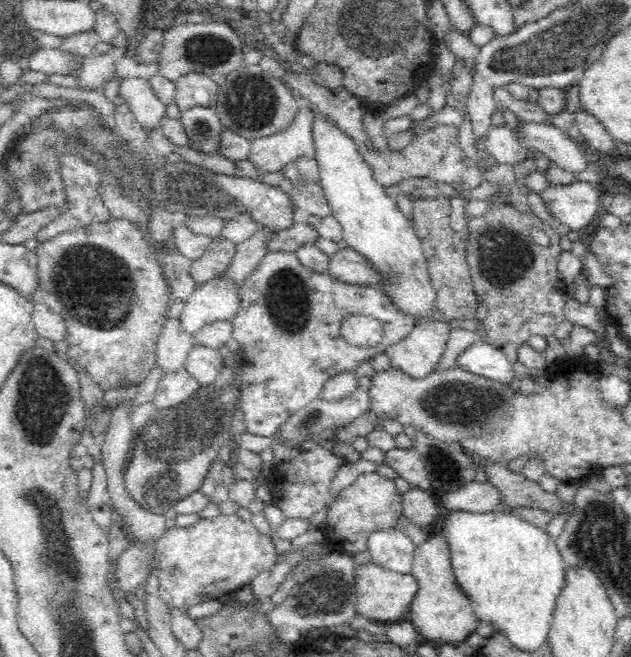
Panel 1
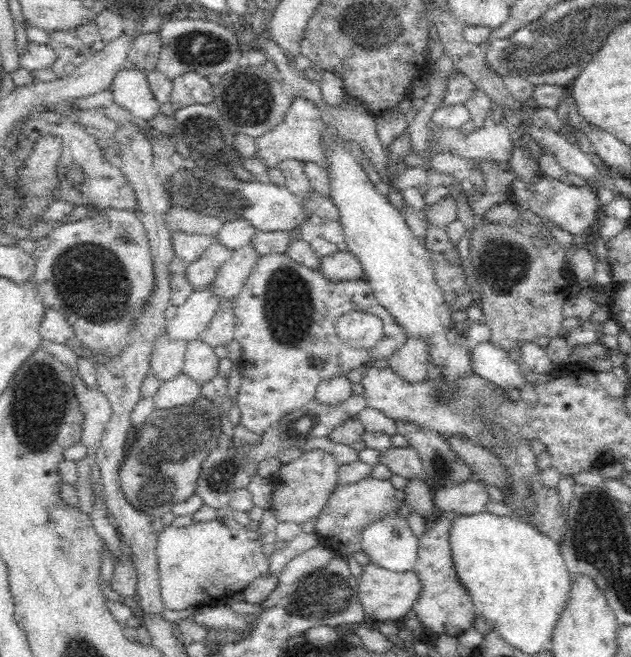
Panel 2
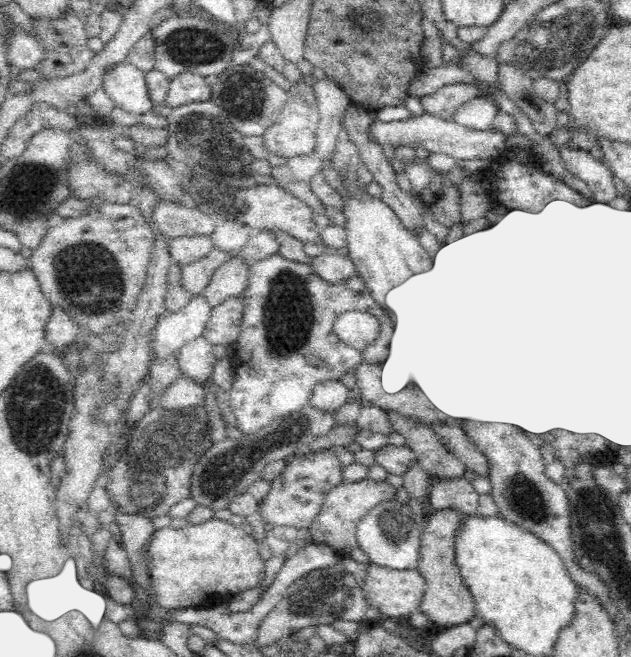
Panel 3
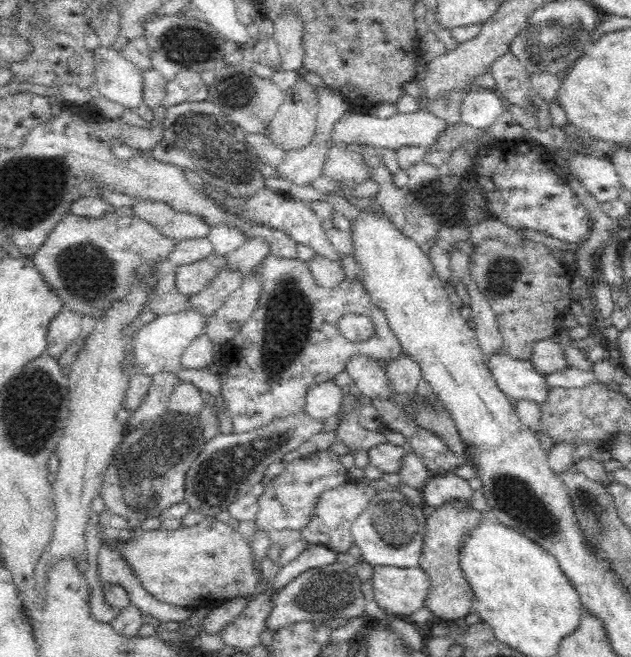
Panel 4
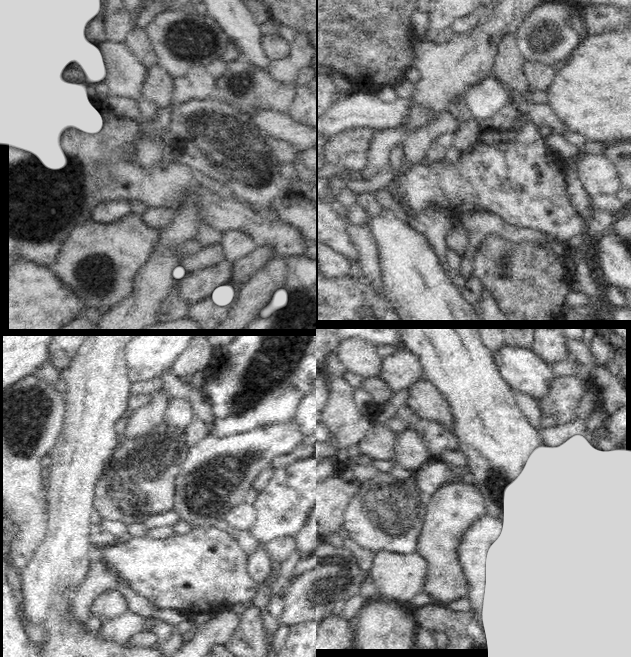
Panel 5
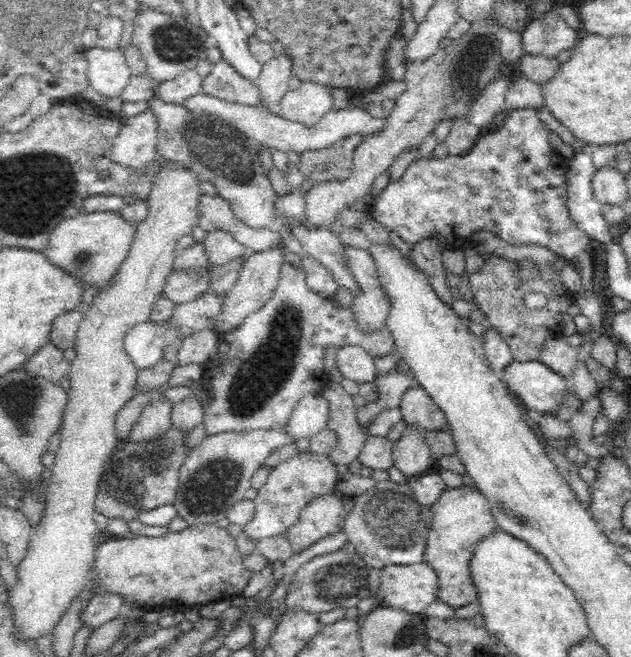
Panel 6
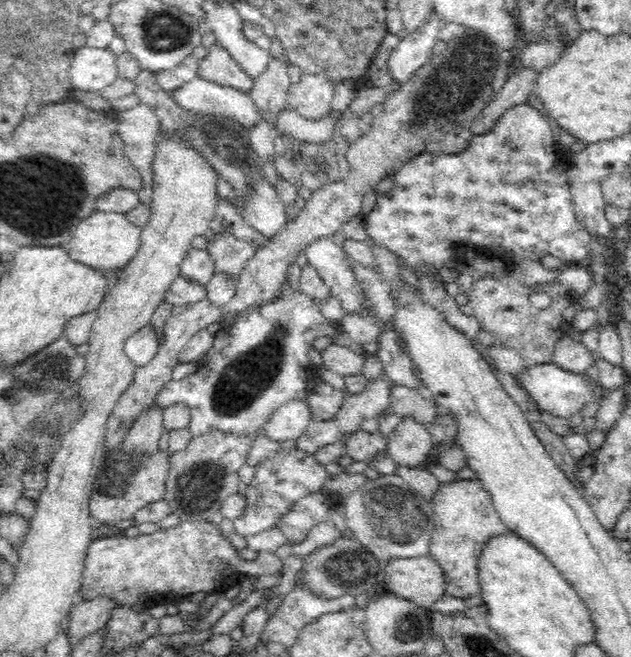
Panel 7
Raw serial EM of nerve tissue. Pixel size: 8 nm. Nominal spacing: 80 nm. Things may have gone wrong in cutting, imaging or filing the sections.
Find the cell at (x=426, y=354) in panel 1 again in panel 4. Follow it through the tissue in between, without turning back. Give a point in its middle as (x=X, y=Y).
(x=404, y=375)

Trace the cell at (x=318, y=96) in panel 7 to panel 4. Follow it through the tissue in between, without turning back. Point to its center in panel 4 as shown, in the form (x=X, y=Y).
(x=294, y=125)

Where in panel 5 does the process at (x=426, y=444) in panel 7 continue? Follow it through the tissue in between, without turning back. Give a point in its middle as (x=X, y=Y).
(x=410, y=451)

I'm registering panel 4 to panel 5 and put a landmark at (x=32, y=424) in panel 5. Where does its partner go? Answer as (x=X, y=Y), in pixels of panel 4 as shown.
(x=36, y=415)

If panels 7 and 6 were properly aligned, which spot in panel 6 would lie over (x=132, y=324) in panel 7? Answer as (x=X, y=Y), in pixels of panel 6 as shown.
(x=125, y=323)

